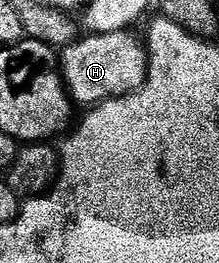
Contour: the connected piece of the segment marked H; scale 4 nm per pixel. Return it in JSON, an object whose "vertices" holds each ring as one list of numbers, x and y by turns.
{"vertices":[[127,30,109,32,108,34,94,32,88,38,80,37,72,42,71,45,62,47,61,67,63,81,66,82,67,90,76,107,94,108,100,102,107,101,108,98,121,98,123,95,131,93,132,90,139,89,147,81,148,51,145,49,144,43,140,39,138,42,131,34,133,33]]}

